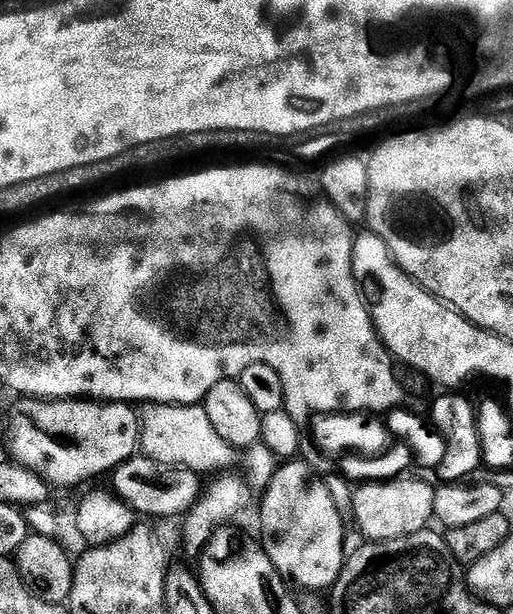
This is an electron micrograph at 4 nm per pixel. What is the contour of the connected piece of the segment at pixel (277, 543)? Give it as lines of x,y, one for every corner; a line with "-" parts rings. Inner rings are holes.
292,459
282,463
264,489
261,504
261,548
271,559
282,577
292,578
305,588
319,590
333,587
340,581
342,568
347,561
345,550
345,526
342,509
328,488
326,479
319,476
307,463

